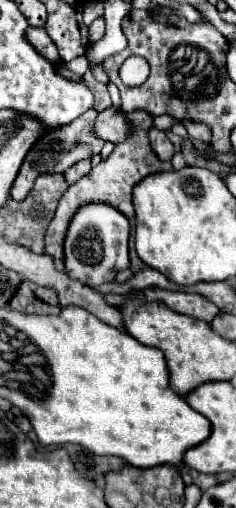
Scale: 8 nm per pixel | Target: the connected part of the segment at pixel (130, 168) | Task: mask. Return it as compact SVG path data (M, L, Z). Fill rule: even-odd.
M135 111L135 113L129 113L127 115L135 125L135 133L123 141L123 143L117 143L113 153L101 161L99 165L95 165L89 175L81 177L81 181L77 181L75 185L71 185L65 195L61 197L59 201L59 207L57 207L57 213L47 229L47 237L45 237L45 253L49 253L53 259L55 259L55 267L59 271L65 271L65 261L63 261L63 243L65 243L65 235L67 235L67 229L69 229L69 223L73 219L73 215L77 213L79 207L83 205L89 205L89 203L105 203L105 205L111 205L115 209L119 209L127 219L133 219L135 213L133 213L133 205L131 205L131 191L133 187L147 175L151 173L159 173L159 171L169 171L173 169L169 161L161 161L155 157L155 153L151 151L151 147L147 145L147 131L151 127L151 115L149 113L143 113L143 111Z

